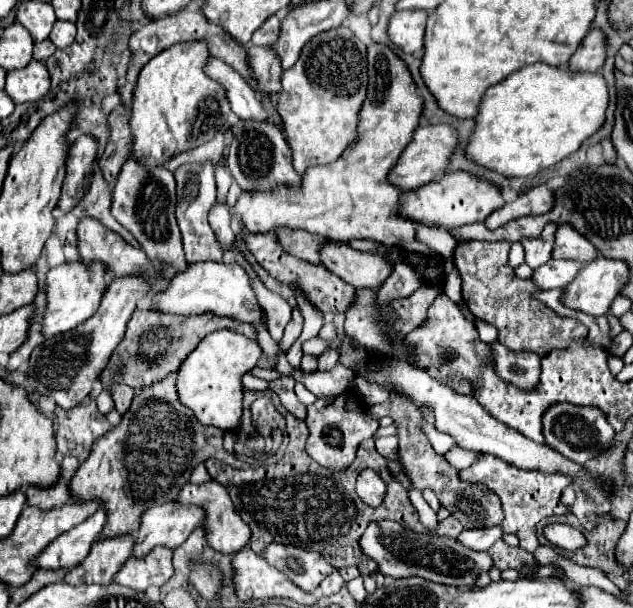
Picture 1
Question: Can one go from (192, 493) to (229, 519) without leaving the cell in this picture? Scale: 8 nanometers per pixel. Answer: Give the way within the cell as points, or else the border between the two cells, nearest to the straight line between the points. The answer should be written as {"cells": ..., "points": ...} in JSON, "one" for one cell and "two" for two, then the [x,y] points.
{"cells":"one","points":[[217,496]]}

